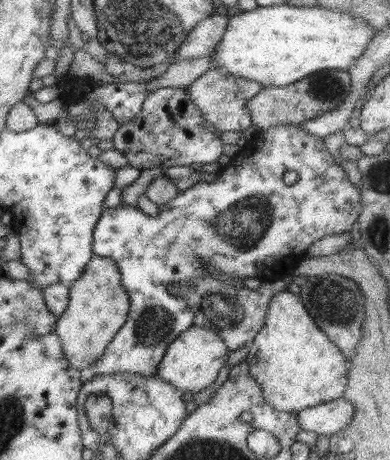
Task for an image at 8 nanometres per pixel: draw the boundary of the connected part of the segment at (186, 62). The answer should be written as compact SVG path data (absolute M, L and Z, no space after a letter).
M209 56L174 61L166 67L164 73L146 83L146 90L151 93L159 88L186 89L210 69L211 65Z

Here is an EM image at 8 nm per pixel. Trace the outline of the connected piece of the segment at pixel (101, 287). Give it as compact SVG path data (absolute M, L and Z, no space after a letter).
M92 254L82 277L74 281L66 311L57 320L54 332L62 340L65 358L78 371L91 368L126 322L130 298L124 289L118 266L110 258Z

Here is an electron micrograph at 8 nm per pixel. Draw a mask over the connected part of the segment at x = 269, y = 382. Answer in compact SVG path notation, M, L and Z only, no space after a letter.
M287 289L276 294L268 304L268 314L262 330L254 336L250 350L246 356L248 374L256 380L264 400L284 412L298 413L300 410L312 408L342 397L348 386L348 370L350 362L343 356L342 350L322 332L314 319L308 314L304 303L298 296Z

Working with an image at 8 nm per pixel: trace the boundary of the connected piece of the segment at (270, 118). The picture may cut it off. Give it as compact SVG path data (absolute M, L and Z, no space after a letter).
M344 70L318 71L285 87L263 88L247 102L252 126L260 131L274 126L300 125L336 110L342 102L346 101L350 90L352 90L351 76Z

